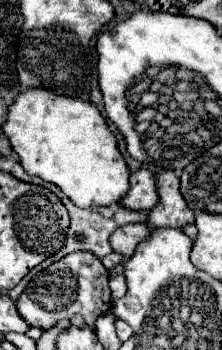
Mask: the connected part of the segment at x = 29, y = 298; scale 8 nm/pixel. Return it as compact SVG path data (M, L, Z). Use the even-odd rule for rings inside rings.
M73 252L31 278L17 300L17 310L29 326L41 330L49 330L51 326L55 326L55 322L71 318L75 314L81 314L87 326L95 326L95 320L111 310L109 272L91 252Z

